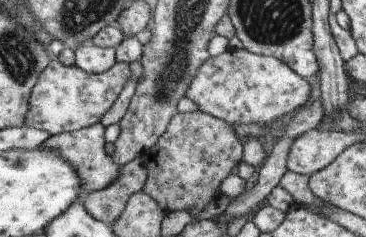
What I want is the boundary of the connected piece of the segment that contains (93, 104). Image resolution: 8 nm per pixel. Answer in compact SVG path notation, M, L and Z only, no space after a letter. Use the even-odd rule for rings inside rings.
M52 58L30 90L24 124L32 129L46 130L51 138L91 126L99 122L101 116L111 108L127 78L129 67L126 62L115 62L105 72L93 74L82 71L75 65L64 66Z

